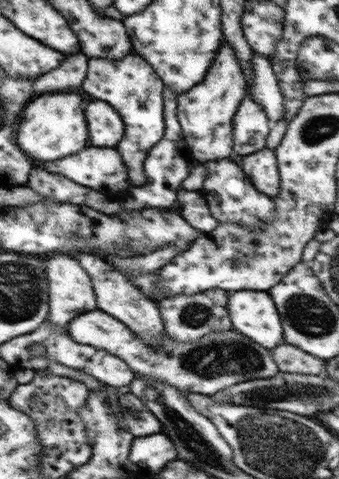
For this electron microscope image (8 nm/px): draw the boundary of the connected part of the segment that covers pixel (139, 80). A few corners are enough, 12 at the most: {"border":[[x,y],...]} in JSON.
{"border":[[134,51],[90,59],[82,89],[124,119],[133,185],[165,132],[165,85]]}

